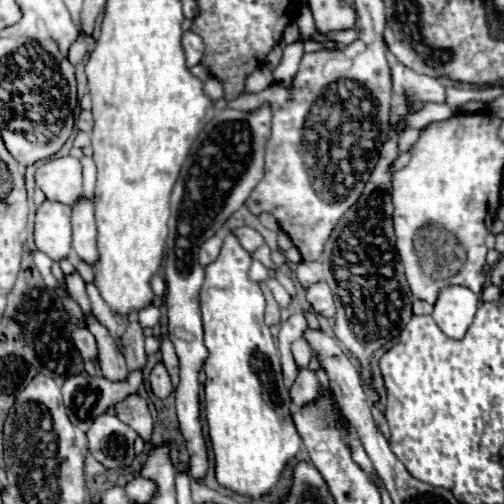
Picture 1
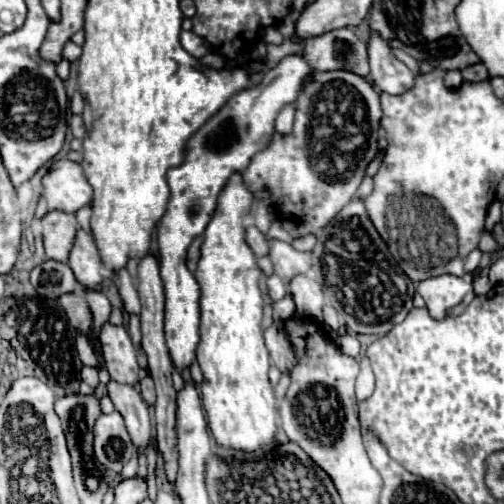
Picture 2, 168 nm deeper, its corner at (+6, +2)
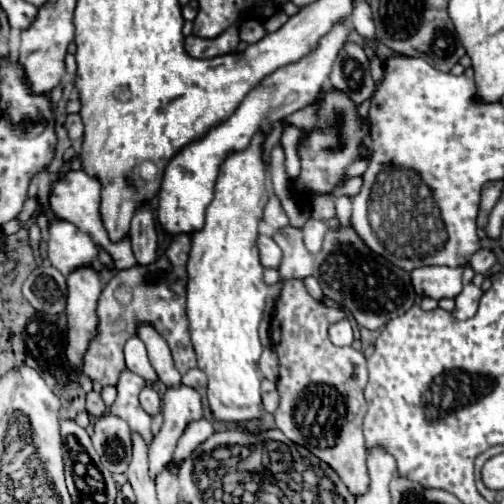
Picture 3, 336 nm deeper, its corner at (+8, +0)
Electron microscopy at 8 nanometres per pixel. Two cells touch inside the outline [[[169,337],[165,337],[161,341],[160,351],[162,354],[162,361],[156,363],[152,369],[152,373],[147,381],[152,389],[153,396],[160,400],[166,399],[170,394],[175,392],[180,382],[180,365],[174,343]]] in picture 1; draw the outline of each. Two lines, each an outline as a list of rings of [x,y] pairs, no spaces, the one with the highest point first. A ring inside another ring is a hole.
[[[165,337],[164,340],[160,343],[161,346],[159,350],[162,354],[162,362],[170,373],[170,381],[172,381],[172,386],[176,389],[180,382],[180,365],[176,349],[173,346],[174,343],[172,343],[171,341],[172,340],[169,339],[169,337]]]
[[[162,361],[156,363],[151,372],[147,381],[152,389],[153,396],[162,400],[175,392],[175,387],[172,386],[172,381],[170,381],[170,373]]]

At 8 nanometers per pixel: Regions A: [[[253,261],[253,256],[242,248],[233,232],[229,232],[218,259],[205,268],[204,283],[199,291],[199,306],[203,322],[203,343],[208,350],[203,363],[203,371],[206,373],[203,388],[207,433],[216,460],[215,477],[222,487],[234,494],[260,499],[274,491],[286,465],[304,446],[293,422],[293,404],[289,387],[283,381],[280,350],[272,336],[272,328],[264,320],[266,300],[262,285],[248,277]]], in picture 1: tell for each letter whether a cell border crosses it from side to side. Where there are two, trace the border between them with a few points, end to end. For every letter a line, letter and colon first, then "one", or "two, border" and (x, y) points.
A: one

